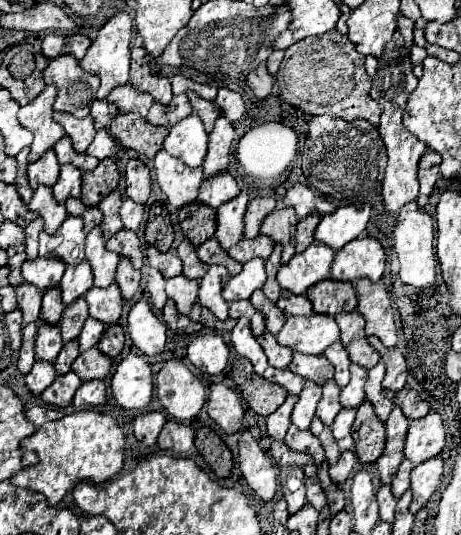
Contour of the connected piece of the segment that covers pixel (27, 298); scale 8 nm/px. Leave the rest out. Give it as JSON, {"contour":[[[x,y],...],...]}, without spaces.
{"contour":[[[22,283],[20,287],[16,287],[16,295],[18,295],[18,307],[20,307],[22,315],[24,315],[22,327],[26,327],[28,323],[38,321],[40,307],[42,307],[40,291],[36,291],[36,287],[32,287],[30,283]]]}

